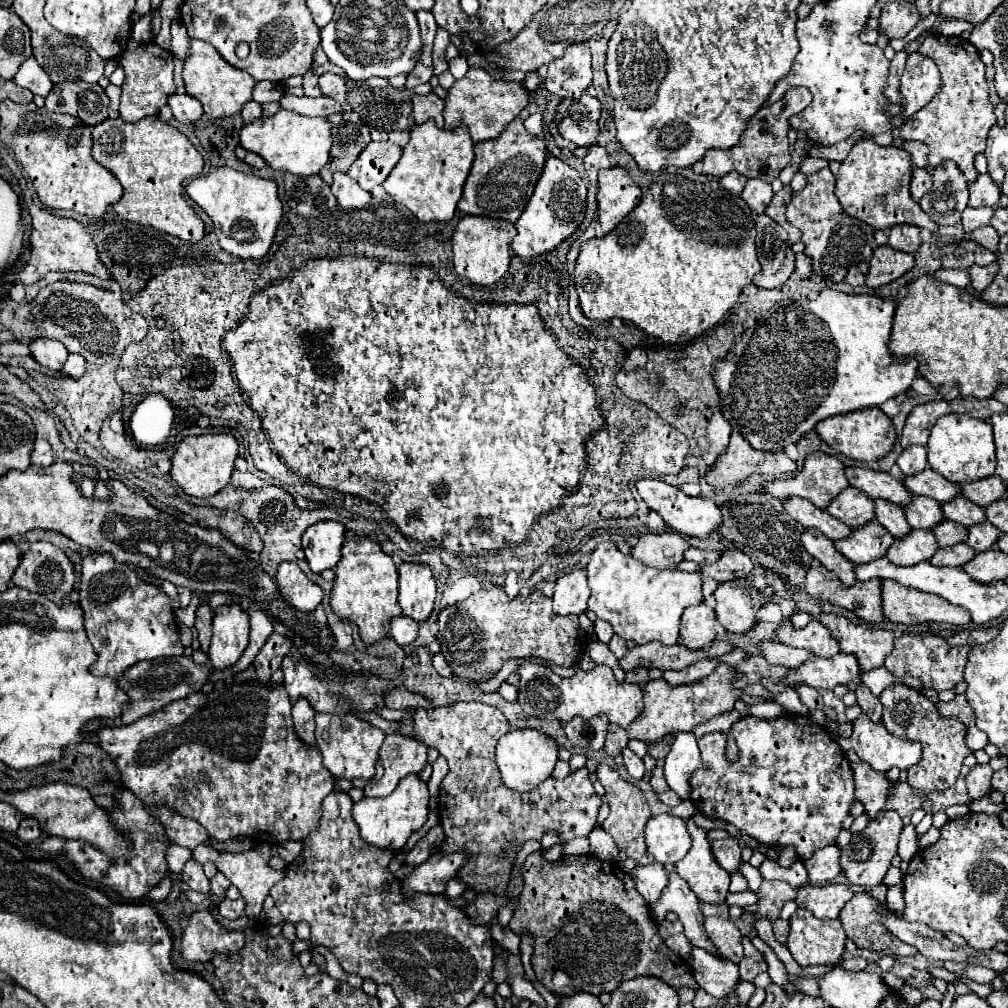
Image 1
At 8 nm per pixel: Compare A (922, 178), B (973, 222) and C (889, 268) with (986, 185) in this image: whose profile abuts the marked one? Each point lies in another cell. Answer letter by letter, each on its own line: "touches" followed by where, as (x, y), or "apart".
A: apart
B: touches (981, 206)
C: apart

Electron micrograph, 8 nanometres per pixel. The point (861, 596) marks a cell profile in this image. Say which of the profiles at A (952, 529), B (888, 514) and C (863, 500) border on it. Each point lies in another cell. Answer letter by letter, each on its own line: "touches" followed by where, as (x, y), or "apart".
A: apart
B: apart
C: apart

